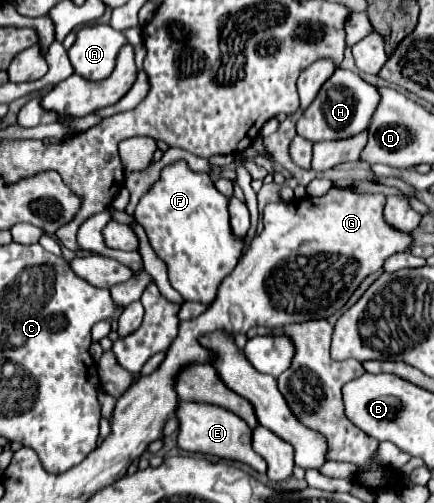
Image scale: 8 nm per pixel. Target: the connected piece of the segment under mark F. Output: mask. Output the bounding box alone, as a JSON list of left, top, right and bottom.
[135,161,245,305]

